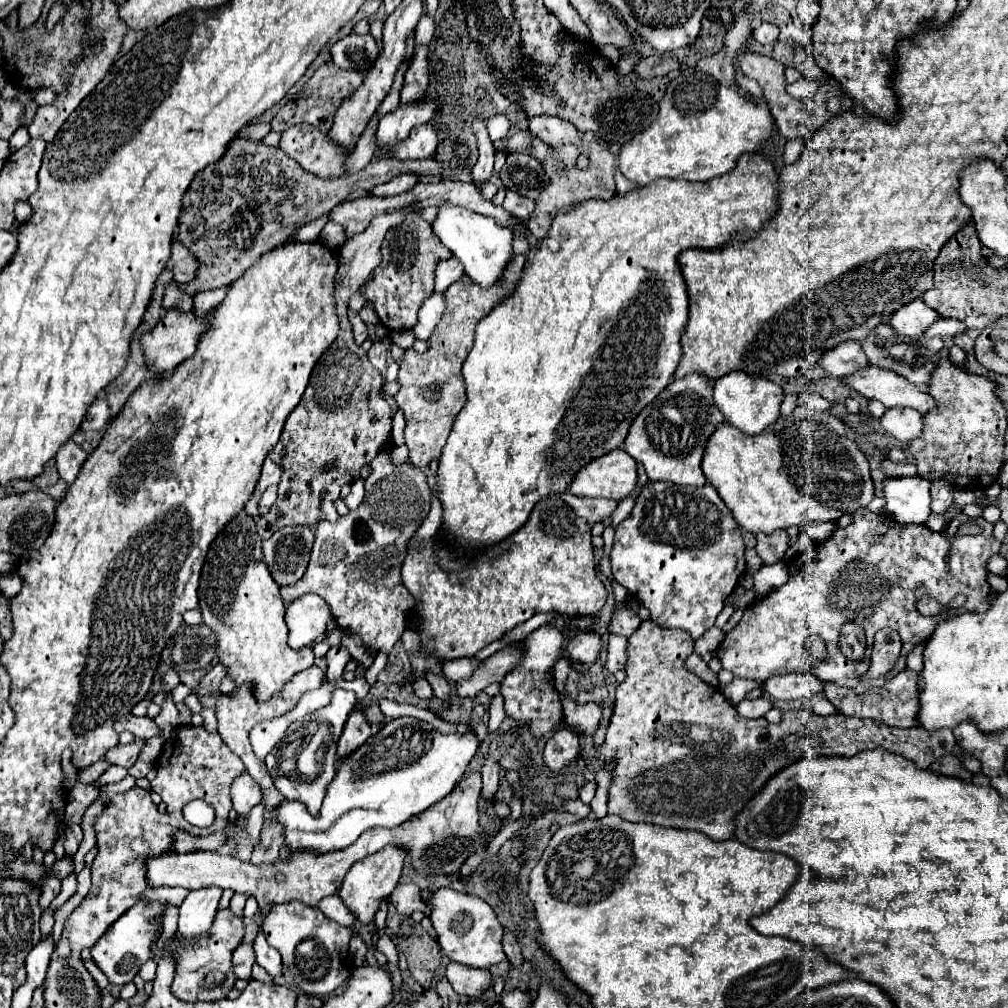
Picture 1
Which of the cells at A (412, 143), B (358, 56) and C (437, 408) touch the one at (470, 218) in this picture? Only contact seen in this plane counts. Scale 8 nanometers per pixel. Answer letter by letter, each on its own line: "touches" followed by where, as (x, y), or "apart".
A: apart
B: apart
C: touches (495, 281)

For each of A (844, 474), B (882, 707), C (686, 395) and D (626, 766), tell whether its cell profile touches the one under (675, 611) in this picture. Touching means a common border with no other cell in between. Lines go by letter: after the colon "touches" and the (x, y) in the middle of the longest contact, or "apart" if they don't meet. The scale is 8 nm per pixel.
A: touches (725, 505)
B: apart
C: touches (678, 484)
D: touches (673, 627)

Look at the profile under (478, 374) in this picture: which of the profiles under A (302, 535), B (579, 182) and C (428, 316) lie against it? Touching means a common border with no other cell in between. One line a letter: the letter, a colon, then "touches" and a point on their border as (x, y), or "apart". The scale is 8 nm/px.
A: apart
B: touches (571, 205)
C: apart

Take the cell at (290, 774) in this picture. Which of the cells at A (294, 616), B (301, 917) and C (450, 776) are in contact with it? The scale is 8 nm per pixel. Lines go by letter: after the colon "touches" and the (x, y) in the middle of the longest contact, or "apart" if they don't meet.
A: apart
B: apart
C: touches (322, 800)

